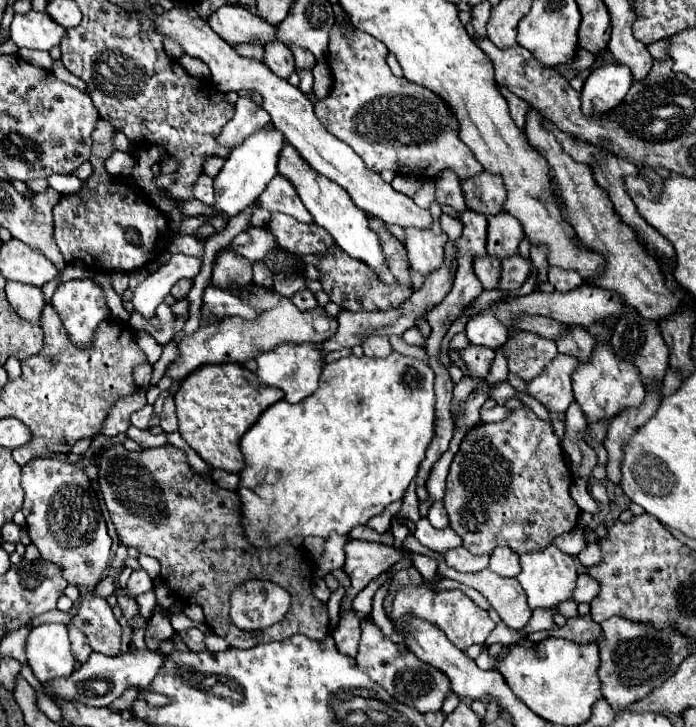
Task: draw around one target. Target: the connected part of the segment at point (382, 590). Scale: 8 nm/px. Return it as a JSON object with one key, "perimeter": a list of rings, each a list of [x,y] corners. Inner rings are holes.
{"perimeter":[[[388,571],[387,575],[389,580],[387,580],[377,590],[377,592],[374,595],[372,611],[370,615],[371,615],[371,618],[373,618],[373,621],[375,622],[375,624],[387,637],[389,637],[397,645],[403,648],[406,648],[406,645],[404,644],[403,639],[395,631],[394,626],[392,622],[390,621],[388,615],[385,613],[385,610],[383,607],[383,601],[388,593],[389,586],[390,586],[390,579],[392,578],[393,573]]]}

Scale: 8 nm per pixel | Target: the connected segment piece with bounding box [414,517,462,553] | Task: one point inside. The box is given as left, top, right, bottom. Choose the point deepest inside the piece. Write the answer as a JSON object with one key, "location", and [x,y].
{"location":[436,540]}

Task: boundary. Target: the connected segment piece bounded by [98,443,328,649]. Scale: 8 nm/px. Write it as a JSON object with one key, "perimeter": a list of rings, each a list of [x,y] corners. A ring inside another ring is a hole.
{"perimeter":[[[170,443],[146,449],[140,453],[130,453],[124,449],[124,445],[114,445],[110,449],[104,449],[100,453],[100,489],[106,501],[106,507],[110,511],[110,517],[116,525],[118,537],[128,547],[136,547],[140,553],[150,555],[160,561],[162,565],[162,581],[170,587],[172,595],[182,603],[196,603],[204,609],[206,625],[212,629],[212,633],[220,635],[228,641],[230,647],[238,649],[252,649],[258,643],[270,643],[270,641],[282,641],[296,633],[302,633],[314,641],[322,641],[328,635],[328,611],[326,603],[318,601],[312,595],[310,589],[310,571],[306,563],[306,555],[302,549],[302,537],[278,543],[274,549],[256,549],[252,547],[242,533],[240,523],[240,497],[236,491],[228,491],[218,487],[210,473],[200,475],[196,473],[186,453]],[[248,579],[264,579],[272,581],[280,587],[284,587],[292,597],[292,607],[284,615],[284,621],[278,621],[276,625],[262,631],[242,631],[230,621],[230,595],[232,589],[242,585]]]}

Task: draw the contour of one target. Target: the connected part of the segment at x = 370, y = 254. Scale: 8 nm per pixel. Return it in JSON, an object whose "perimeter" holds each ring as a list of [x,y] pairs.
{"perimeter":[[[284,141],[282,149],[280,149],[276,167],[278,167],[278,175],[286,177],[294,185],[304,207],[314,217],[314,223],[324,227],[332,235],[334,243],[338,243],[350,257],[364,261],[368,267],[374,267],[374,271],[378,271],[386,283],[394,283],[394,277],[390,275],[390,271],[386,267],[386,259],[380,251],[378,235],[368,229],[368,215],[364,211],[360,211],[352,203],[352,199],[348,199],[348,195],[344,195],[342,187],[336,187],[336,183],[332,183],[330,179],[324,179],[324,175],[316,175],[316,171],[312,171],[312,167],[308,167],[308,163],[304,163],[300,153],[288,141]]]}

